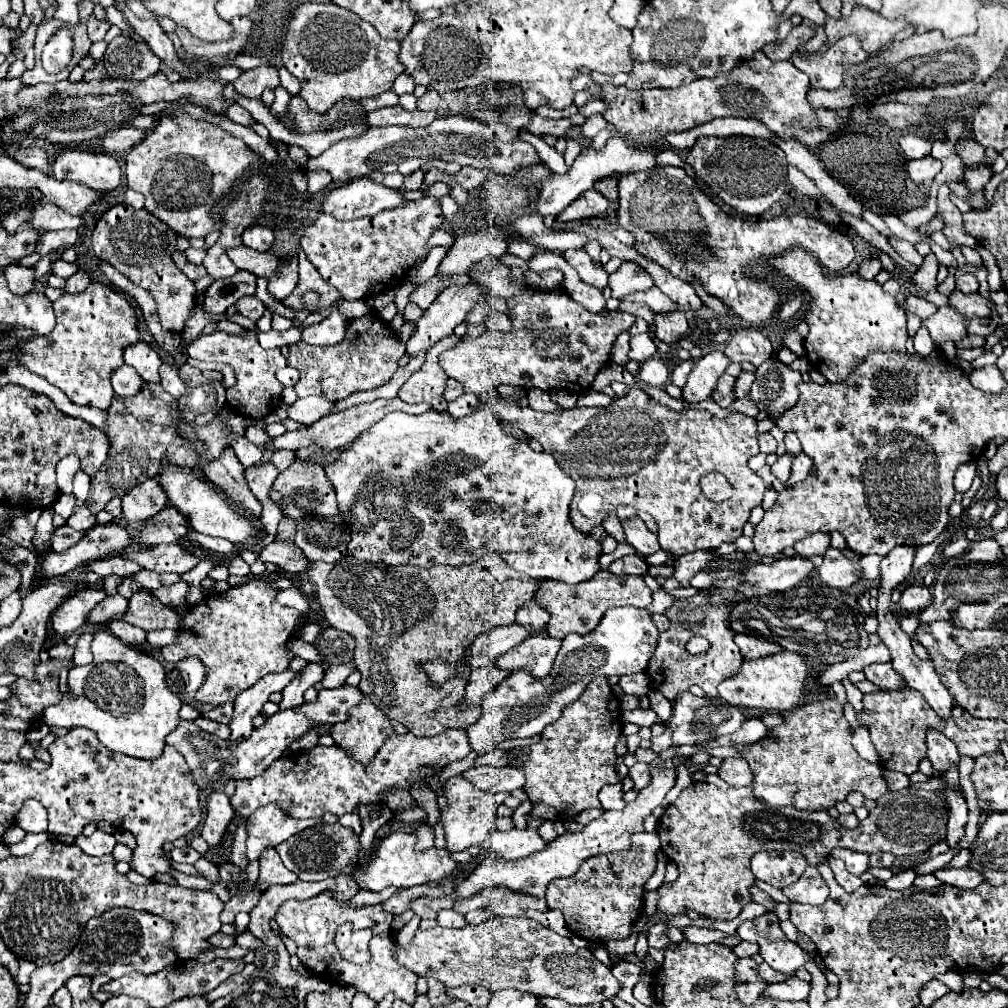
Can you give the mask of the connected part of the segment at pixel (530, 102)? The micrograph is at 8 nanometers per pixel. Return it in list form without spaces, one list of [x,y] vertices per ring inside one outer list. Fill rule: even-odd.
[[[529,89],[523,92],[523,98],[525,98],[525,106],[535,110],[537,106],[542,106],[547,104],[547,99],[544,96],[539,96],[538,93],[533,94]]]

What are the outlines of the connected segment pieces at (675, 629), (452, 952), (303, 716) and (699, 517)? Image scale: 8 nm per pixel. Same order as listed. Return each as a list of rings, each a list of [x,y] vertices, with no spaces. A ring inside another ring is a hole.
[[[711,590],[699,592],[691,598],[685,598],[681,602],[675,602],[665,614],[671,620],[671,626],[667,632],[659,634],[659,644],[655,650],[655,656],[651,656],[651,664],[647,668],[651,686],[655,686],[659,692],[663,692],[665,698],[673,700],[679,692],[689,690],[693,684],[701,686],[705,690],[707,696],[717,698],[717,686],[719,682],[723,682],[729,676],[735,676],[743,664],[743,658],[739,654],[739,646],[733,642],[733,632],[727,624],[727,616],[729,616],[729,604],[723,604],[719,608],[713,608],[709,602]],[[691,636],[705,636],[711,642],[709,652],[705,654],[689,654],[685,650],[685,644],[689,642]]]
[[[489,918],[477,926],[465,926],[457,930],[441,928],[441,926],[435,926],[431,930],[417,930],[413,944],[407,950],[395,946],[395,954],[399,964],[403,964],[405,968],[409,968],[419,976],[433,976],[441,980],[445,988],[455,988],[461,984],[481,984],[491,992],[503,990],[503,988],[517,988],[517,990],[531,992],[535,996],[561,998],[573,1006],[585,1006],[585,1004],[609,1000],[621,988],[615,976],[611,974],[611,968],[601,964],[589,948],[577,948],[571,942],[571,938],[559,936],[531,918],[509,918],[509,920]]]
[[[345,684],[345,686],[335,688],[335,690],[325,690],[325,688],[323,688],[323,690],[319,692],[319,696],[317,696],[315,702],[303,702],[299,708],[289,708],[289,710],[283,710],[283,712],[277,712],[277,714],[269,716],[267,722],[265,722],[261,728],[255,728],[255,732],[253,732],[247,740],[241,740],[239,744],[235,744],[235,742],[231,742],[231,740],[221,740],[221,738],[217,738],[215,734],[209,734],[209,732],[201,730],[199,726],[195,726],[191,720],[179,720],[175,732],[171,732],[171,734],[165,738],[165,742],[185,756],[185,760],[187,760],[187,764],[189,764],[189,768],[191,768],[191,774],[195,774],[195,782],[199,784],[199,788],[201,788],[203,792],[211,792],[211,790],[223,788],[225,780],[229,780],[229,778],[231,778],[231,780],[239,780],[239,778],[257,776],[257,774],[263,772],[263,768],[267,768],[273,760],[281,758],[281,754],[283,754],[295,740],[299,740],[309,728],[313,728],[313,726],[327,726],[327,724],[333,726],[333,724],[337,724],[337,722],[345,722],[345,720],[349,718],[349,710],[355,708],[361,700],[363,700],[363,692],[361,692],[357,686]]]
[[[631,388],[625,396],[615,398],[615,400],[613,400],[609,406],[605,406],[605,408],[577,408],[577,406],[575,406],[575,408],[561,408],[559,412],[537,412],[537,410],[533,410],[533,408],[521,408],[521,406],[517,406],[517,402],[509,402],[509,400],[503,400],[503,398],[501,398],[501,400],[495,400],[495,406],[493,406],[493,404],[489,404],[489,406],[493,408],[495,416],[497,416],[501,422],[513,424],[513,426],[521,428],[527,436],[539,440],[541,446],[543,446],[543,450],[547,450],[549,454],[553,454],[555,460],[557,460],[557,464],[563,468],[563,472],[575,480],[577,490],[575,490],[575,496],[573,496],[573,500],[571,500],[569,518],[571,518],[571,524],[573,524],[579,532],[583,532],[583,534],[591,534],[591,530],[597,528],[597,526],[601,526],[603,520],[605,520],[609,514],[613,514],[619,506],[633,506],[633,508],[637,508],[637,510],[649,512],[649,514],[655,518],[655,522],[657,522],[657,526],[659,526],[657,536],[659,536],[659,540],[661,540],[661,548],[663,548],[663,550],[669,550],[669,552],[681,556],[681,554],[695,552],[695,550],[717,548],[717,546],[721,546],[723,542],[731,542],[731,540],[735,540],[737,536],[741,536],[741,530],[743,530],[743,524],[745,524],[747,518],[749,518],[749,512],[751,512],[757,504],[761,504],[763,494],[765,494],[765,490],[767,490],[767,488],[765,488],[765,482],[747,466],[747,460],[759,452],[759,446],[757,446],[757,420],[755,420],[755,418],[749,418],[749,416],[745,416],[745,414],[739,414],[739,412],[731,412],[731,414],[729,414],[727,418],[723,418],[723,420],[715,418],[715,416],[713,416],[711,412],[707,412],[707,410],[683,410],[683,412],[675,412],[675,410],[669,410],[667,406],[661,406],[659,402],[655,402],[655,400],[653,400],[649,394],[645,394],[641,388]],[[709,470],[717,470],[717,472],[721,472],[721,474],[725,474],[725,476],[729,478],[729,482],[731,482],[733,488],[735,488],[735,494],[733,494],[729,500],[725,500],[725,502],[713,502],[713,500],[707,500],[707,498],[703,496],[703,492],[701,492],[701,488],[699,488],[699,478],[701,478],[705,472],[709,472]]]

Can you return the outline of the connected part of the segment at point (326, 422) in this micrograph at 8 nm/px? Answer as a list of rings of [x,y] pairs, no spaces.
[[[393,398],[393,400],[375,400],[375,402],[369,402],[369,404],[359,404],[359,406],[353,406],[353,408],[347,408],[343,412],[337,412],[337,414],[329,414],[325,418],[321,418],[319,422],[311,424],[311,426],[305,426],[301,430],[295,430],[295,432],[285,432],[283,436],[275,438],[267,448],[271,450],[279,450],[279,448],[285,448],[285,450],[297,450],[297,448],[303,448],[307,444],[323,444],[323,448],[339,448],[347,442],[351,442],[355,436],[359,436],[359,432],[363,432],[363,428],[369,428],[371,424],[375,424],[377,420],[381,420],[387,412],[393,412],[393,410],[401,410],[401,412],[407,412],[407,414],[423,414],[427,410],[435,410],[431,404],[427,406],[425,402],[423,404],[407,404],[399,398]]]

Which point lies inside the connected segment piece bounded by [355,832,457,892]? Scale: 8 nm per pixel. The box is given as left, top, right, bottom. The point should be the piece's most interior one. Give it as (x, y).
(397, 863)

